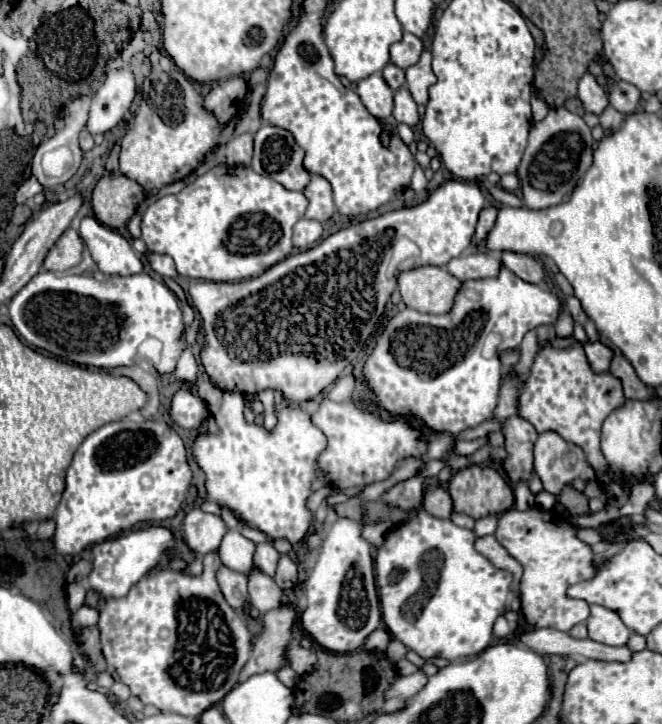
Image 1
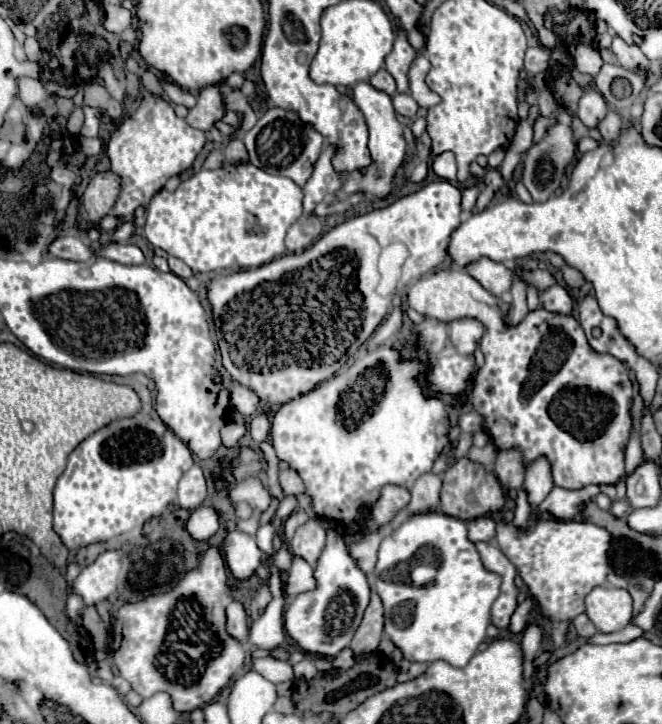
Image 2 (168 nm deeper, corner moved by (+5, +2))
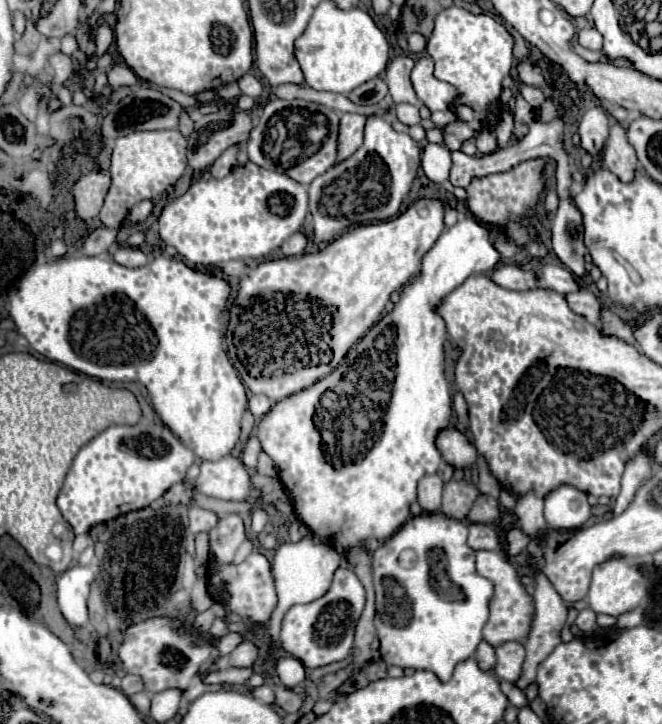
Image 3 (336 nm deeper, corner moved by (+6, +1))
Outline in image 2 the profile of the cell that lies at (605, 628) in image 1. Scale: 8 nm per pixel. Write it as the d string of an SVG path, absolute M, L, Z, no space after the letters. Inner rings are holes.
M595 587L587 597L587 615L601 633L623 629L633 617L633 597L627 589Z

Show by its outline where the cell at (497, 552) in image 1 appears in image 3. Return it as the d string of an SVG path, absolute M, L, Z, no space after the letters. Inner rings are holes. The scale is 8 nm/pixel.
M478 550L476 552L476 570L478 570L480 576L494 582L494 596L490 600L490 618L488 618L488 622L484 626L484 640L490 646L498 646L498 644L508 642L508 640L524 642L528 632L530 632L534 602L526 594L524 586L520 584L514 566L494 550Z

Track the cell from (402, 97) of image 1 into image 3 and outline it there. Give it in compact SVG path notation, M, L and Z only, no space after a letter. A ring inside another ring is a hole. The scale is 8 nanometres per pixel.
M398 104L394 108L398 120L402 124L418 124L420 122L420 116L418 116L418 106L416 104Z

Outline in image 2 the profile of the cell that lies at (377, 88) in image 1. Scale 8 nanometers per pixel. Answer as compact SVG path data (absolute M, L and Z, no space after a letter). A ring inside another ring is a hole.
M361 81L361 83L357 83L353 87L353 101L359 107L359 111L363 113L365 123L369 127L369 153L371 153L373 163L365 171L361 171L361 169L351 171L345 177L345 181L341 185L341 191L347 193L347 195L361 191L367 199L369 197L385 199L393 189L395 173L403 167L403 161L407 157L407 141L405 141L403 125L395 117L395 111L393 111L389 95L383 93L383 91L375 91L375 87L371 87L369 83Z

